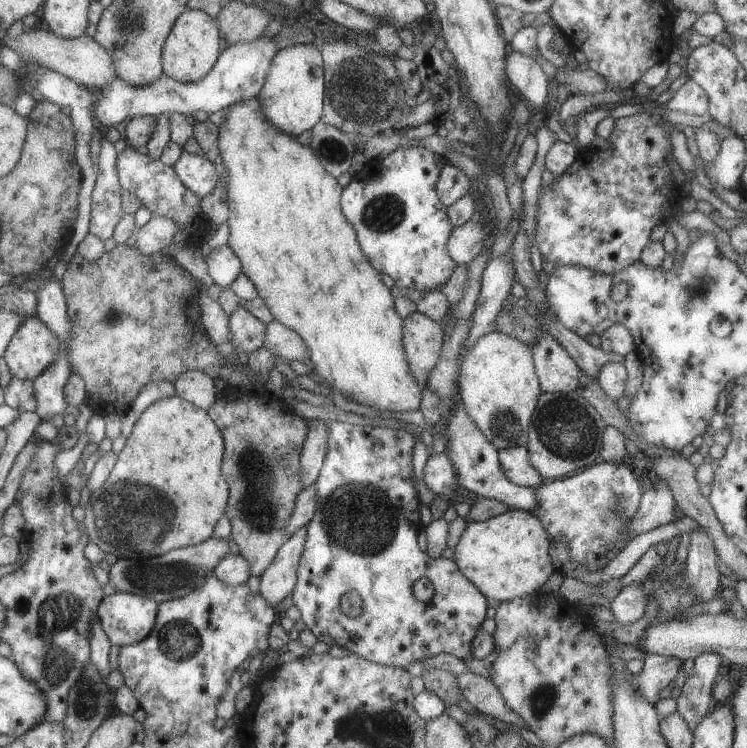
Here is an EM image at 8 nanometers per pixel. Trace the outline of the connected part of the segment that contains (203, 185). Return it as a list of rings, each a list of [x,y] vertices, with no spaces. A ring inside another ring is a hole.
[[[185,151],[178,158],[178,162],[174,164],[173,169],[184,186],[201,199],[213,193],[216,182],[218,182],[218,174],[221,171],[221,168],[215,166],[204,155],[198,156]]]

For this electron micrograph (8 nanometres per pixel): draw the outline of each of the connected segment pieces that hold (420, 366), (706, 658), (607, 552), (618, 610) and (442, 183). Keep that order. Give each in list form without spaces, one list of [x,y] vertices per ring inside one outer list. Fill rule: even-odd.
[[[416,311],[410,318],[403,320],[403,345],[406,354],[406,364],[410,368],[410,376],[418,382],[418,386],[424,390],[428,386],[430,372],[434,372],[444,344],[444,324],[434,322],[428,316]]]
[[[716,653],[700,654],[695,658],[692,676],[686,679],[677,698],[677,711],[694,732],[715,704],[713,690],[717,677],[728,669]]]
[[[628,461],[600,462],[579,472],[559,479],[542,482],[537,488],[538,508],[532,512],[544,525],[551,541],[565,544],[570,560],[589,571],[604,569],[629,544],[634,536],[628,536],[626,525],[640,508],[643,488],[634,474],[634,466]],[[624,540],[622,548],[614,548]]]
[[[634,582],[620,590],[611,602],[610,610],[616,616],[616,621],[630,624],[644,616],[647,604],[648,596],[642,588],[642,583]]]
[[[446,163],[441,170],[436,183],[436,190],[442,204],[449,207],[456,200],[462,198],[472,188],[472,179],[466,176],[460,168],[452,163]]]

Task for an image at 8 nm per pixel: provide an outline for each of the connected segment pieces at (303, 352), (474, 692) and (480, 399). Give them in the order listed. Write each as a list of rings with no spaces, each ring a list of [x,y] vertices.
[[[276,319],[265,325],[264,346],[270,352],[274,352],[274,356],[278,356],[280,360],[285,362],[298,360],[307,366],[313,366],[310,352],[308,352],[304,340],[300,338],[299,334],[296,334],[294,329],[280,324]]]
[[[462,672],[456,675],[458,686],[462,690],[464,699],[468,700],[480,713],[490,715],[496,720],[506,724],[517,726],[519,729],[528,729],[528,724],[514,712],[504,699],[498,688],[490,678],[484,675],[477,675],[473,672]]]
[[[494,331],[468,350],[458,379],[459,395],[468,416],[500,451],[527,446],[532,415],[543,390],[533,361],[532,347],[506,333]]]

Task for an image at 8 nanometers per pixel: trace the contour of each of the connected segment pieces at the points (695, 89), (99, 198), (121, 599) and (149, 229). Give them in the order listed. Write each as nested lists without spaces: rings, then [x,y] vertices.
[[[688,79],[665,107],[667,110],[702,116],[709,114],[709,98],[702,86],[695,83],[692,79]]]
[[[106,137],[101,140],[97,161],[97,179],[92,193],[90,233],[103,241],[112,238],[114,229],[125,215],[121,196],[123,188],[118,178],[117,154],[114,144]]]
[[[116,591],[98,605],[98,620],[112,646],[138,644],[152,632],[158,605],[152,599]]]
[[[152,216],[152,218],[140,228],[134,247],[144,256],[166,251],[172,244],[176,232],[180,226],[164,216]]]

